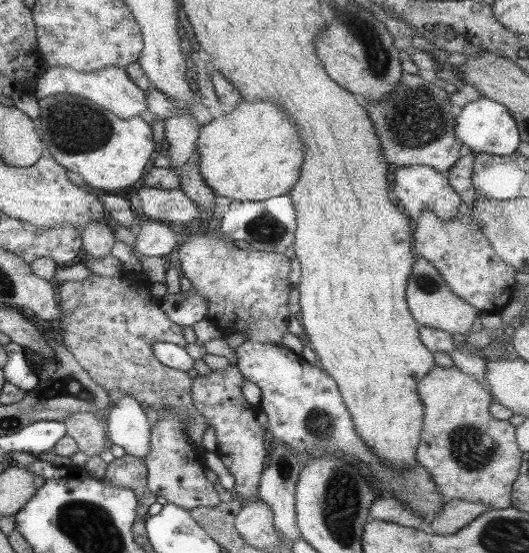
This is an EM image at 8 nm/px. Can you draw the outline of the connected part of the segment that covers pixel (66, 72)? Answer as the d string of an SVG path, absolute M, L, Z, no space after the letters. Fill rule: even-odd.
M67 66L46 67L35 83L32 94L36 99L40 99L62 93L87 98L122 120L139 116L146 110L146 93L128 78L124 67L107 66L94 72L78 72Z

